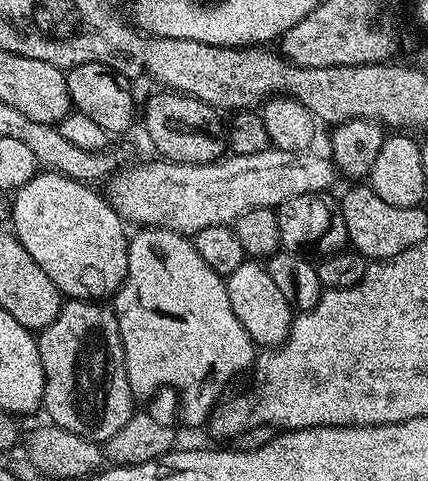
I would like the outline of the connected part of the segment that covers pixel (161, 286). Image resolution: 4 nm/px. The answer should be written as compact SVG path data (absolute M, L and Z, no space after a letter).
M150 227L140 228L136 233L139 234L130 238L127 247L127 278L113 298L131 393L137 399L143 399L168 385L179 392L179 413L184 423L202 426L220 404L222 397L219 396L226 391L227 384L242 369L252 368L257 346L249 339L245 327L241 327L237 315L233 315L226 280L197 255L190 236L174 233L172 229Z

